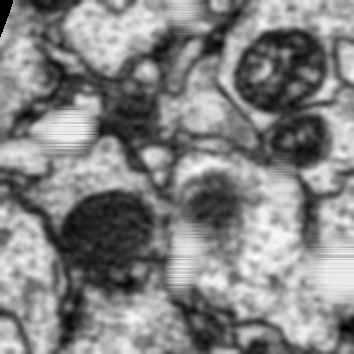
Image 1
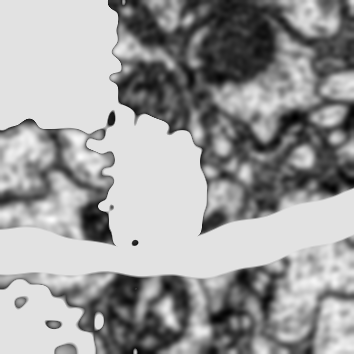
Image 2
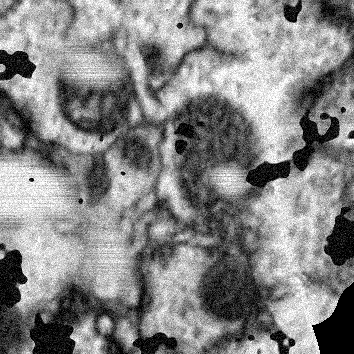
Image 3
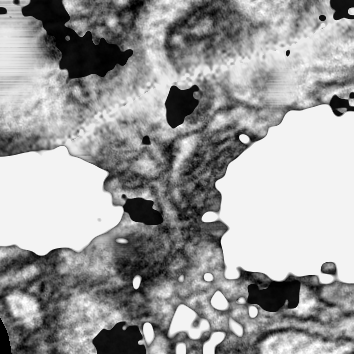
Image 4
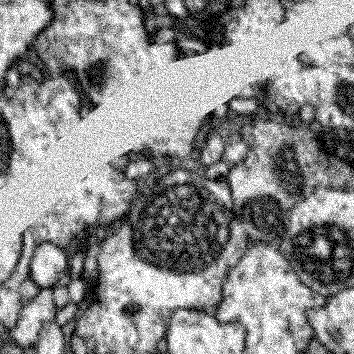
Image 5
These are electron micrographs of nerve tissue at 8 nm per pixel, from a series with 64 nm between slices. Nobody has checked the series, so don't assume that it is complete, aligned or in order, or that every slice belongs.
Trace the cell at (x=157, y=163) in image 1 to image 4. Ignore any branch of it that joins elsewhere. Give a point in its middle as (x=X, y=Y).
(x=143, y=164)

